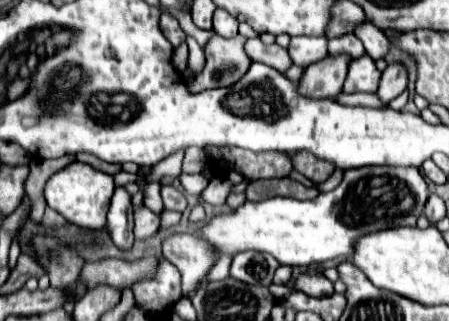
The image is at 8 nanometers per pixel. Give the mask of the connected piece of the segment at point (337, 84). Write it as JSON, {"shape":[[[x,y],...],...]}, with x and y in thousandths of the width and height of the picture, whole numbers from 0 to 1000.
{"shape":[[[757,168],[726,174],[713,193],[690,199],[659,262],[664,293],[682,305],[748,305],[762,287],[775,193],[780,181]]]}

